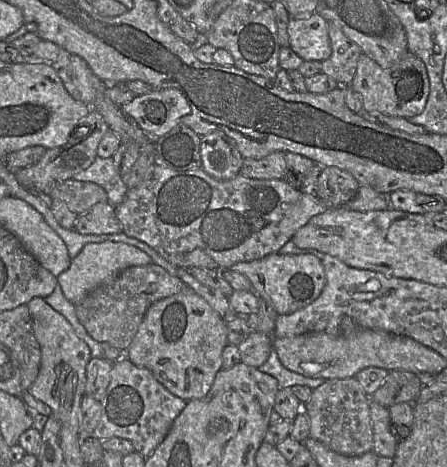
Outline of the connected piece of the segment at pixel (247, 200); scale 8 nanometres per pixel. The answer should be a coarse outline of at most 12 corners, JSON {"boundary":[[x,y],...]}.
{"boundary":[[155,165],[115,206],[171,263],[278,253],[330,208],[285,179]]}

